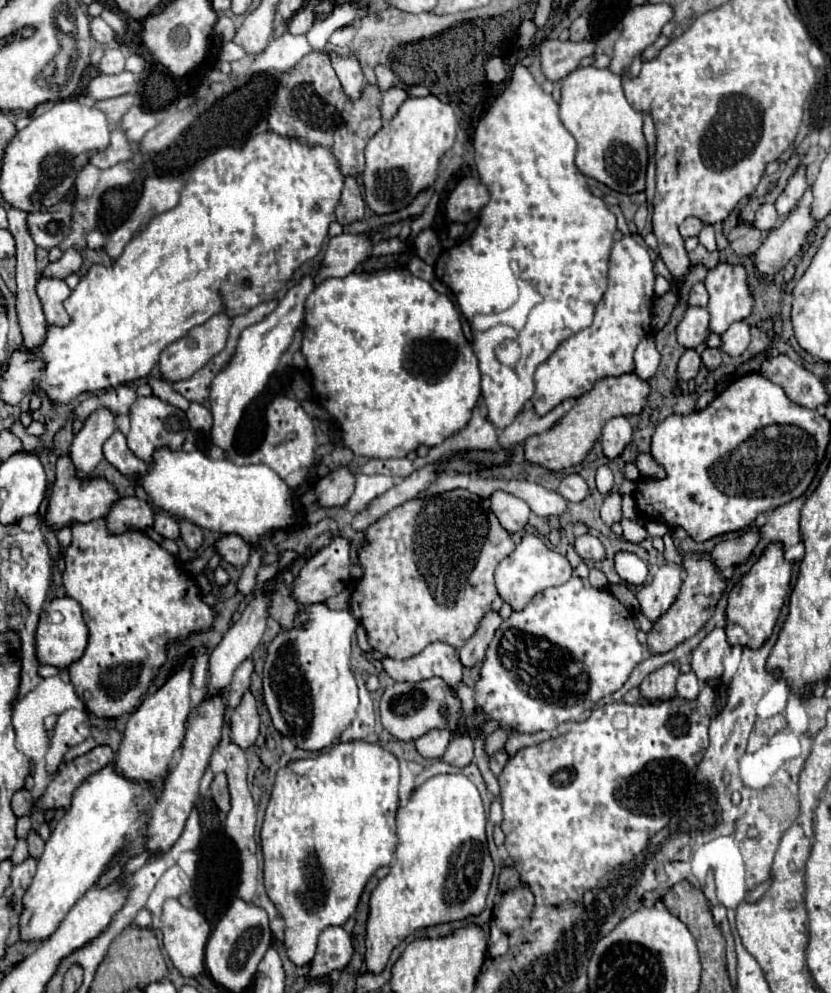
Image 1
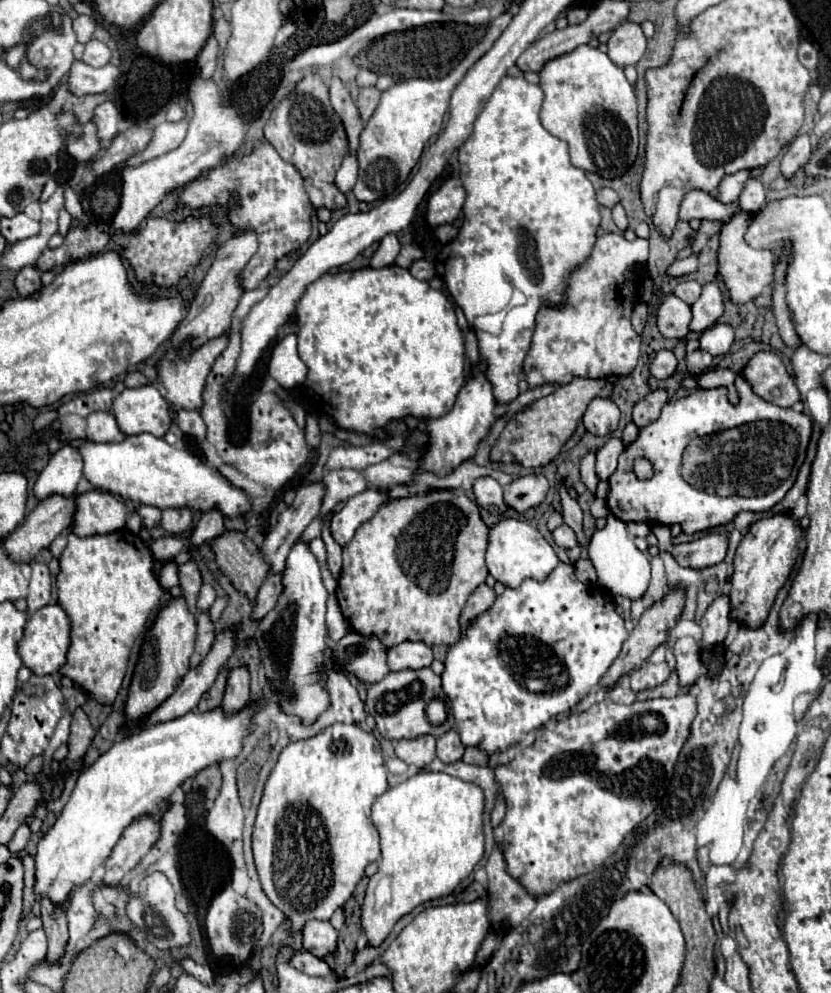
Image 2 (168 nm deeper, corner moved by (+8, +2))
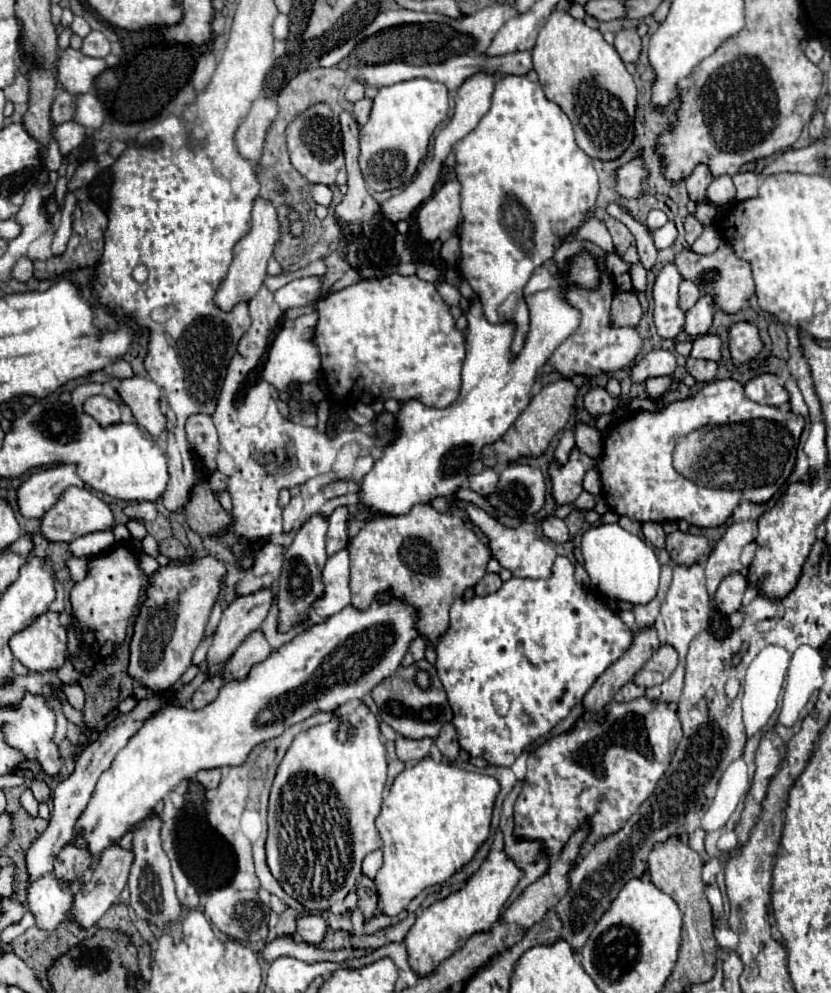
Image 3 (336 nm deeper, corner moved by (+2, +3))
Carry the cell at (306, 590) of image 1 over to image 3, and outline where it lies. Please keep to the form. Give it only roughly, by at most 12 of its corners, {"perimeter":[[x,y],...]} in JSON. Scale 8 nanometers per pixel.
{"perimeter":[[271,589],[237,597],[207,651],[207,675],[219,675],[235,647],[259,629]]}

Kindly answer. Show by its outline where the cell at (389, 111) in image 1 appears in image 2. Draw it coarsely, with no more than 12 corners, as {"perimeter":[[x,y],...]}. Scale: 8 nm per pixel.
{"perimeter":[[363,88],[357,106],[365,122],[373,116],[381,90]]}

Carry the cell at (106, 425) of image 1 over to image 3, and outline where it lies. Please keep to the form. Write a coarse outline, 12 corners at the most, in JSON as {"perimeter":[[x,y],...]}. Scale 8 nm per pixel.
{"perimeter":[[75,465],[33,473],[17,489],[25,519],[39,519],[67,487],[85,487]]}

